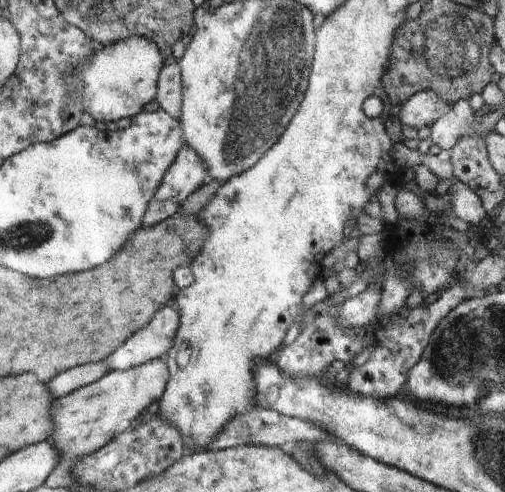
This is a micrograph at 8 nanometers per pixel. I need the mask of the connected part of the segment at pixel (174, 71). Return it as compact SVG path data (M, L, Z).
M178 61L167 63L162 69L156 89L159 109L179 120L182 113L182 77Z

